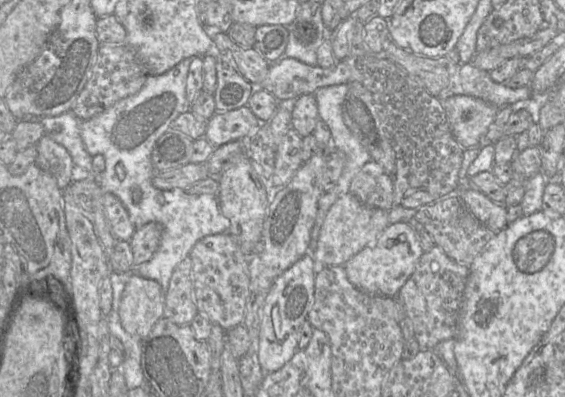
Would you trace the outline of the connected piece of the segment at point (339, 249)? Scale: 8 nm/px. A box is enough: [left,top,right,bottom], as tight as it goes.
[313,193,388,266]

